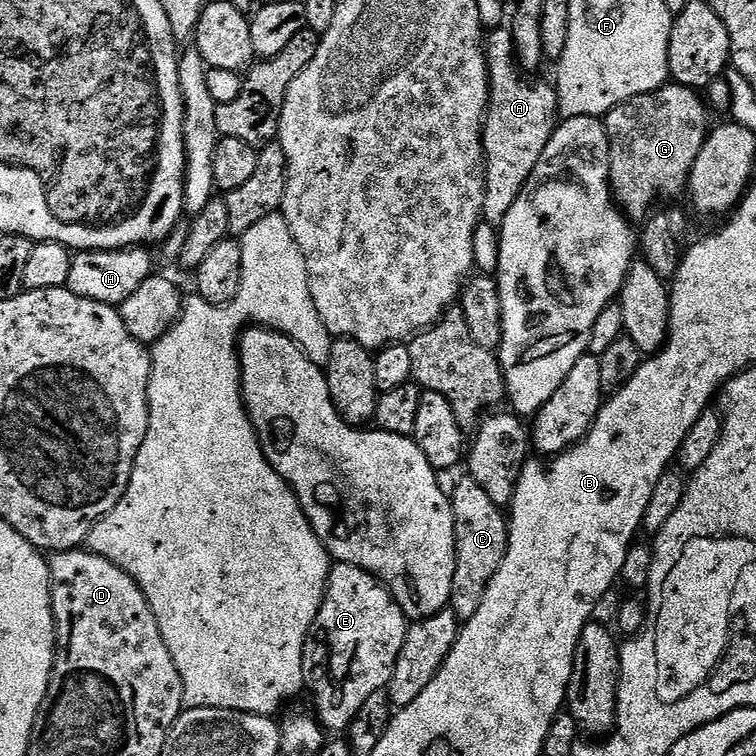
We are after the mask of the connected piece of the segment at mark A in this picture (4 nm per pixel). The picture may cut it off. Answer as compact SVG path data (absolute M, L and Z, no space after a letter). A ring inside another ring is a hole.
M507 27L491 29L484 45L489 97L484 119L485 190L482 218L498 230L556 131L560 118L559 100L553 85L524 80L528 78L523 76L516 61L513 36Z

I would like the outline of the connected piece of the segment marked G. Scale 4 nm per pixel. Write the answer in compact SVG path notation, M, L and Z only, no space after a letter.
M669 82L663 84L657 92L642 94L622 102L608 115L603 117L604 128L608 132L610 150L610 183L612 194L620 209L629 221L643 222L648 219L656 204L656 192L660 196L676 196L688 186L688 175L708 137L710 123L708 112L700 101L701 93L685 84Z

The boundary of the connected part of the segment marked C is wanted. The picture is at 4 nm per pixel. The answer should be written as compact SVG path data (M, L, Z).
M471 478L457 479L456 489L450 494L453 506L454 526L456 527L456 565L454 566L453 590L450 603L451 611L455 612L457 620L466 622L470 618L474 618L474 614L478 614L478 606L482 606L482 598L486 598L486 590L490 586L492 579L498 574L498 570L504 564L504 559L508 553L508 525L505 513L497 504L490 499L490 494L486 494L486 490L482 490L482 486L478 486L478 482L474 482Z

